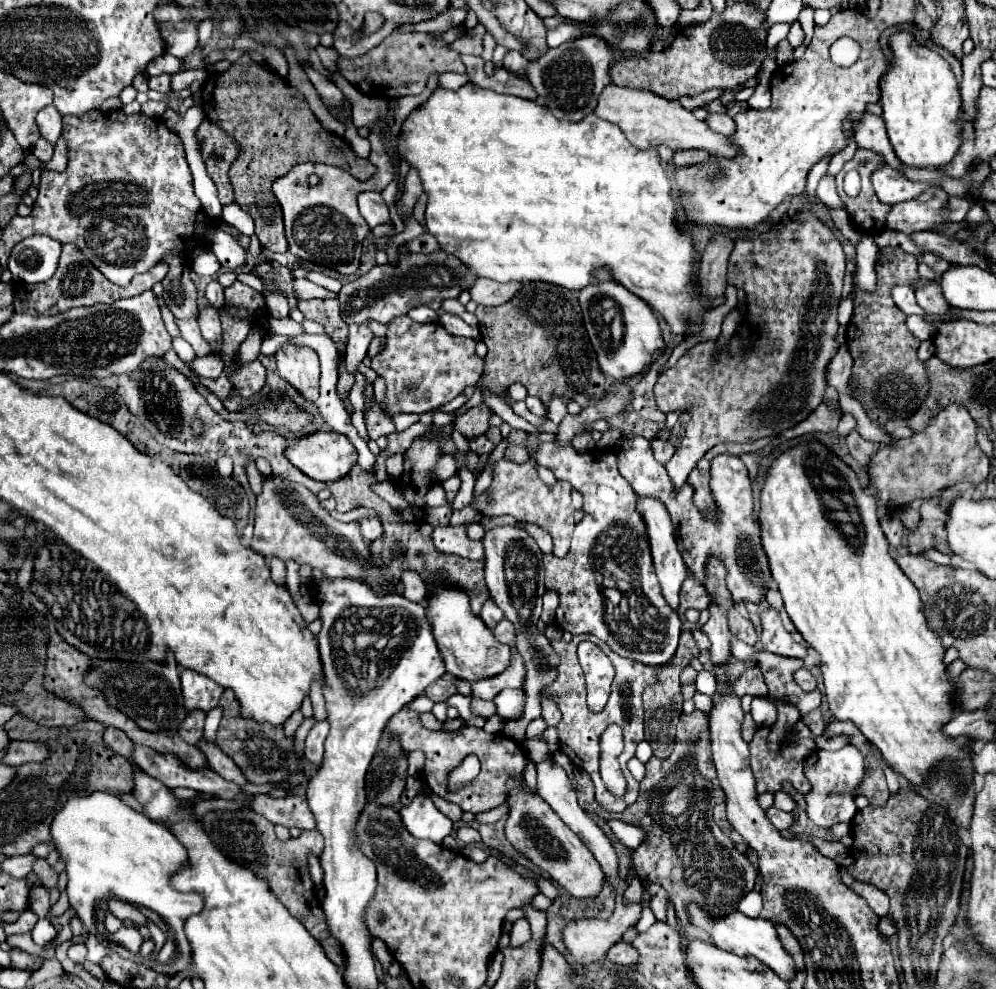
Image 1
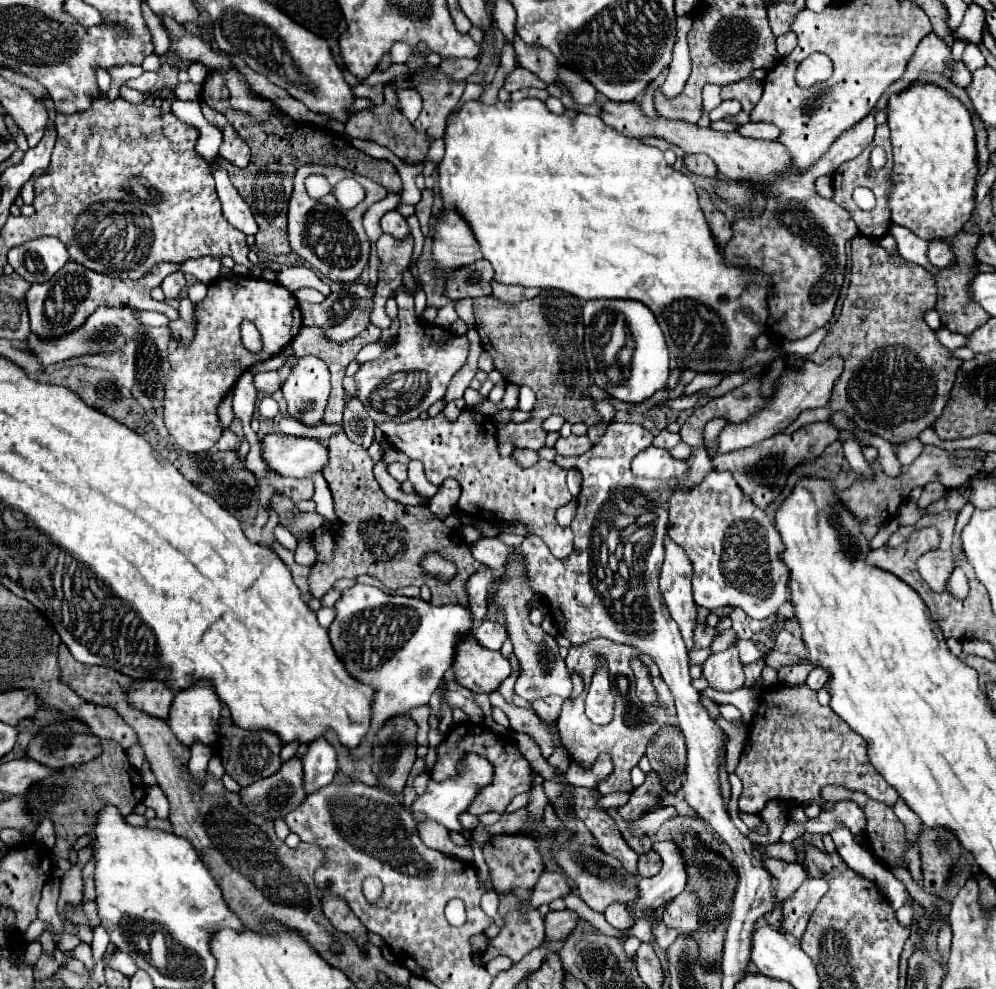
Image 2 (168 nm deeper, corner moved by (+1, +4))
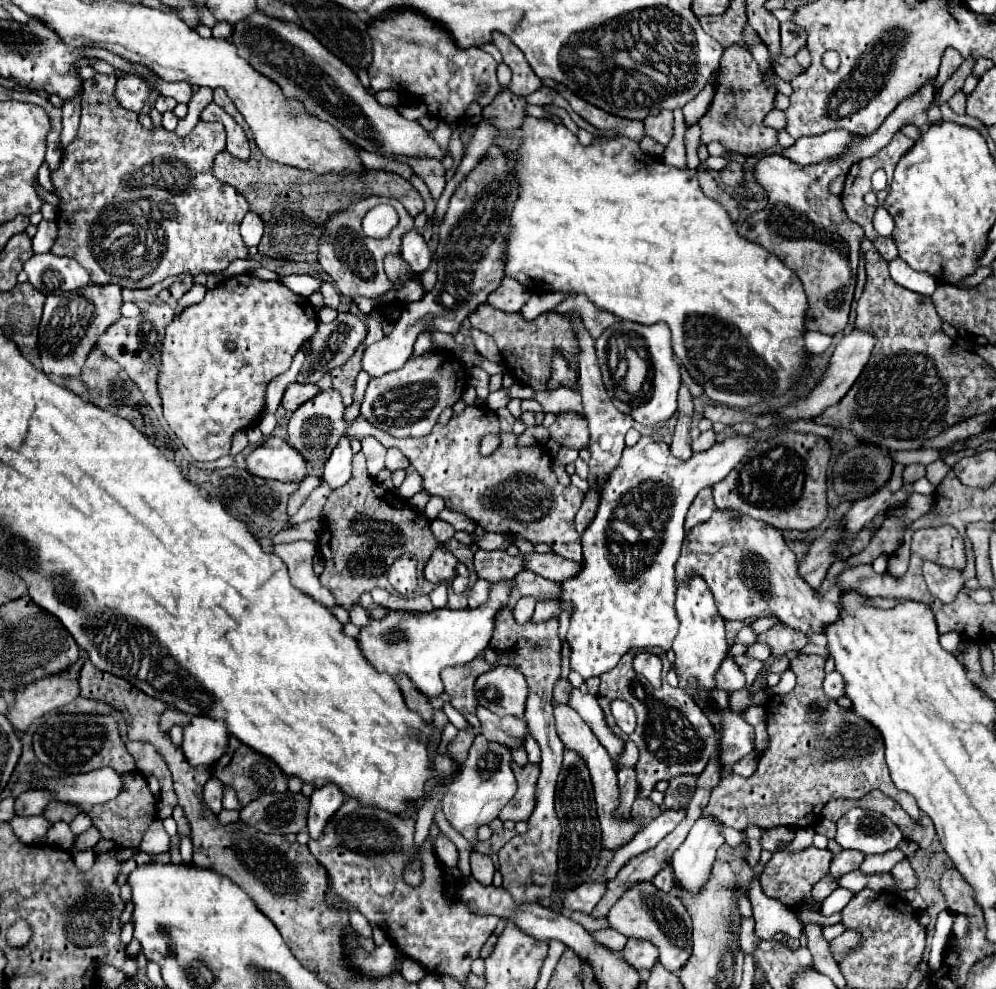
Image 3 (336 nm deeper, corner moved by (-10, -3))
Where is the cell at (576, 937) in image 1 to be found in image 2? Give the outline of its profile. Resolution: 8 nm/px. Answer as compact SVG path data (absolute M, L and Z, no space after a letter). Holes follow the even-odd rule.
M661 841L653 845L653 851L659 853L663 867L655 877L639 881L639 897L629 909L631 917L635 919L639 919L643 909L657 909L665 901L683 893L687 887L687 871L681 847L675 841Z

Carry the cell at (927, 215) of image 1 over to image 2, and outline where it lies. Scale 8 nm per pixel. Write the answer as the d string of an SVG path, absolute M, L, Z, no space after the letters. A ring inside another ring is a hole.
M915 83L905 89L903 95L891 97L887 117L893 145L893 187L887 195L887 209L891 211L891 221L895 225L911 229L917 237L927 241L957 235L975 211L975 183L979 177L975 129L969 111L945 89L933 83Z

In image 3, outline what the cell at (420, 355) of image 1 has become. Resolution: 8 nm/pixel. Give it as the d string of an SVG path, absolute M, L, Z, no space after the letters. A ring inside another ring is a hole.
M446 350L424 352L420 356L412 356L400 370L372 378L368 382L360 414L370 424L382 428L384 432L390 432L396 438L426 436L434 428L442 410L450 408L454 402L462 398L464 386L466 386L466 368L462 370L460 360L450 350L448 356ZM446 360L448 360L448 370L446 370Z

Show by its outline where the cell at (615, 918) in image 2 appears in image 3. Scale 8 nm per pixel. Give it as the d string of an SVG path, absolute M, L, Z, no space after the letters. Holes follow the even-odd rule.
M628 938L624 946L624 960L634 966L638 972L650 972L650 968L658 960L658 948L650 944L648 940L638 940L638 938Z

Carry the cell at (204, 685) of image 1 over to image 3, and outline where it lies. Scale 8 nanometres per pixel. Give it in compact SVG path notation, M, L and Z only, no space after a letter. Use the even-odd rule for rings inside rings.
M192 716L184 728L182 752L192 766L212 766L227 752L229 736L224 720Z

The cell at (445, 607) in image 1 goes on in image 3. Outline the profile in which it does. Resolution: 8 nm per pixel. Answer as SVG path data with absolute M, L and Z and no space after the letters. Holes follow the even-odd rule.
M496 666L476 678L476 700L498 716L522 716L528 696L526 678L510 666Z

